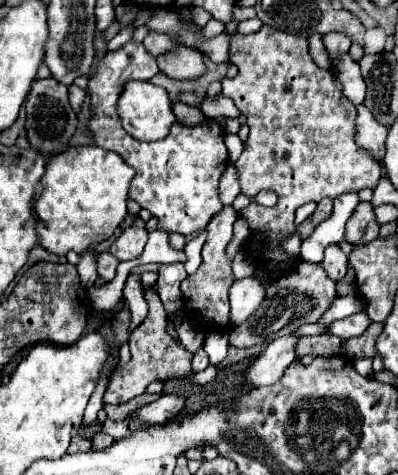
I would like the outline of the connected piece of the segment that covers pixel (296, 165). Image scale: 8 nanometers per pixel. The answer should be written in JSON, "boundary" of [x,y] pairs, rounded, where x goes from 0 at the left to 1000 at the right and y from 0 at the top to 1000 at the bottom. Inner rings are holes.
{"boundary":[[[661,53],[651,69],[636,74],[585,74],[580,78],[580,103],[585,103],[585,137],[595,137],[601,154],[585,166],[560,166],[560,200],[585,208],[595,229],[616,242],[616,259],[626,263],[626,293],[616,301],[616,314],[606,331],[595,335],[590,352],[606,373],[606,402],[621,415],[641,415],[651,398],[676,398],[696,406],[696,432],[661,436],[646,427],[631,427],[606,453],[626,465],[636,512],[616,516],[616,533],[636,545],[646,545],[661,562],[676,571],[726,575],[751,545],[736,545],[736,537],[721,537],[696,524],[691,512],[741,491],[741,440],[776,423],[807,423],[812,415],[842,419],[857,406],[872,406],[887,398],[887,368],[907,364],[897,347],[937,347],[937,364],[957,364],[952,339],[912,309],[892,301],[892,246],[897,229],[857,204],[857,192],[847,187],[847,171],[837,171],[837,158],[827,145],[802,145],[786,124],[776,120],[771,78],[731,74],[716,65],[701,65],[691,57]],[[651,520],[666,528],[651,537]]]}

